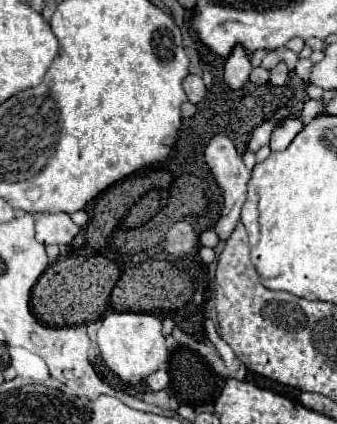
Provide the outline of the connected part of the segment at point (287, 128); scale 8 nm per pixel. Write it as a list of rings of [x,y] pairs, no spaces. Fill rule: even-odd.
[[[288,118],[284,120],[284,124],[280,124],[274,132],[272,132],[272,140],[270,140],[270,148],[272,150],[286,150],[290,146],[290,142],[296,138],[296,134],[304,128],[302,118]]]

